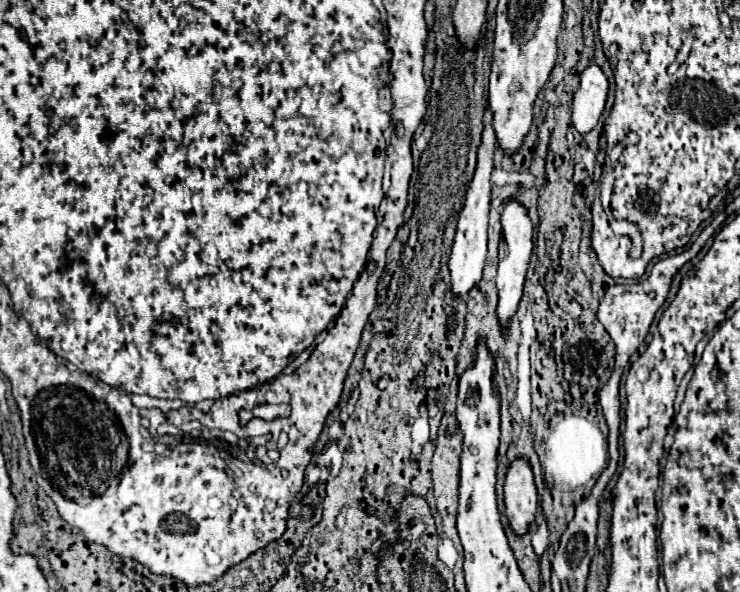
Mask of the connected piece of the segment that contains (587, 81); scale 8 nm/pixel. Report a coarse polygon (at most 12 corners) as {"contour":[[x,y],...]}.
{"contour":[[588,65],[572,101],[572,123],[590,133],[604,111],[608,77]]}

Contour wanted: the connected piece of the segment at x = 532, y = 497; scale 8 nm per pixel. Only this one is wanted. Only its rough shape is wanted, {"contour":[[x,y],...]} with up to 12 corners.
{"contour":[[526,459],[510,465],[504,483],[506,517],[526,535],[538,509]]}

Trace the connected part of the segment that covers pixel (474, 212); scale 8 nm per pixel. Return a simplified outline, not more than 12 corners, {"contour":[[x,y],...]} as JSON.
{"contour":[[484,125],[478,167],[458,217],[450,291],[482,279],[496,137]]}

